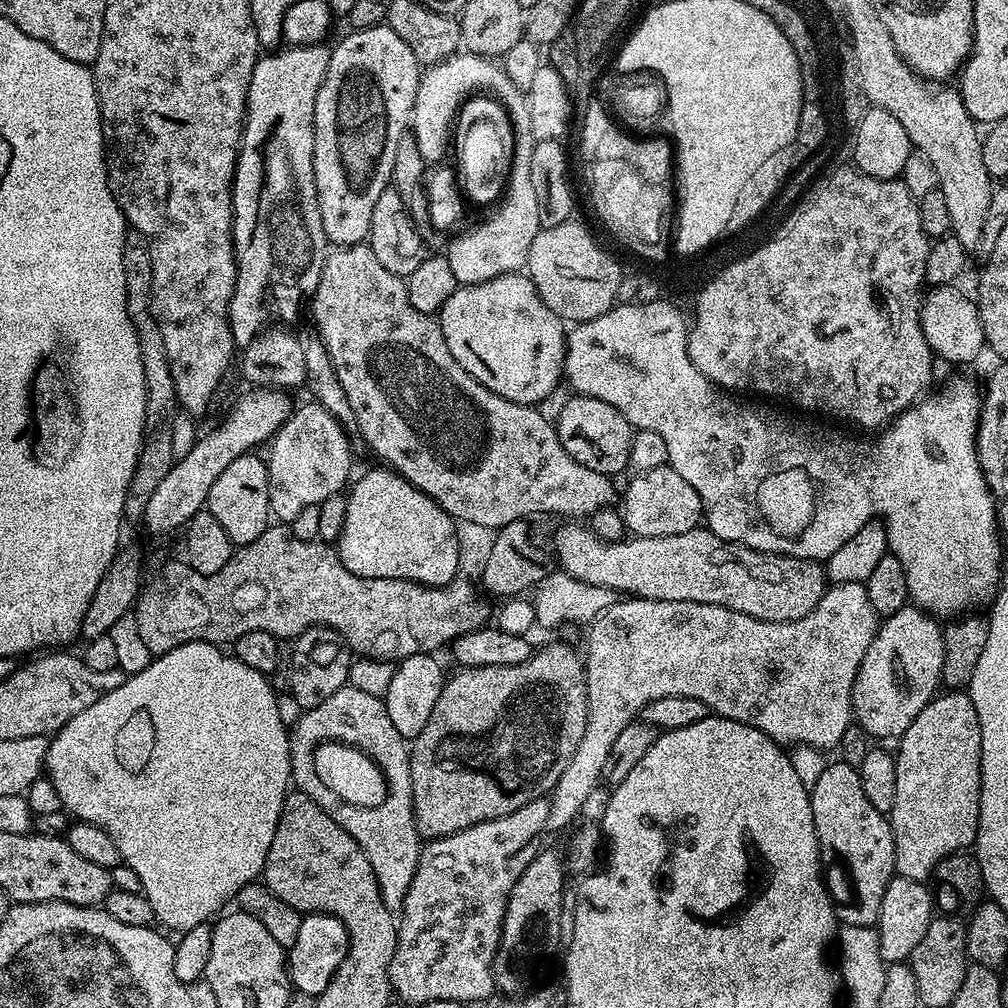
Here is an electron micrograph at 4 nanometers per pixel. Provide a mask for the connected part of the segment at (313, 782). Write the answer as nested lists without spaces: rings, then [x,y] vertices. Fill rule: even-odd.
[[[351,686],[340,688],[326,702],[318,702],[318,706],[301,711],[298,722],[291,725],[290,766],[292,767],[291,783],[303,795],[308,796],[370,858],[370,866],[374,870],[374,878],[378,878],[378,890],[382,894],[382,902],[393,910],[403,909],[404,896],[410,890],[410,882],[414,882],[415,867],[409,864],[395,864],[392,860],[420,859],[422,837],[416,831],[416,815],[414,814],[414,798],[412,797],[412,779],[410,778],[410,744],[402,734],[398,734],[394,722],[390,722],[390,714],[386,714],[386,706],[381,697],[366,694]],[[336,741],[361,749],[379,766],[387,784],[385,800],[373,808],[359,808],[347,804],[338,794],[334,794],[325,783],[320,782],[314,768],[314,754],[320,744]]]

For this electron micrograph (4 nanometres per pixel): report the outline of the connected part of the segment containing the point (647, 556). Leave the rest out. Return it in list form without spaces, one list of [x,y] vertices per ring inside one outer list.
[[[583,523],[561,524],[552,544],[563,572],[632,598],[698,602],[738,610],[766,622],[790,622],[806,618],[826,591],[826,572],[817,561],[759,552],[718,538],[704,526],[677,536],[603,540]]]

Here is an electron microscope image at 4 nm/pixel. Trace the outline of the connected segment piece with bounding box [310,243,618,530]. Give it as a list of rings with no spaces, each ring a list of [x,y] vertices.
[[[367,243],[340,246],[335,251],[336,253],[333,251],[327,257],[316,292],[310,297],[312,320],[316,323],[315,331],[318,333],[318,337],[328,351],[330,362],[337,371],[338,381],[346,390],[350,406],[353,407],[354,414],[357,416],[359,435],[372,447],[376,455],[384,459],[381,461],[387,467],[399,472],[401,476],[405,476],[414,487],[420,488],[430,499],[441,504],[453,520],[457,522],[465,520],[466,523],[473,524],[476,528],[495,530],[507,524],[527,521],[529,519],[527,516],[536,516],[539,512],[557,512],[558,515],[564,516],[560,518],[590,518],[598,510],[617,503],[618,488],[616,492],[615,486],[612,485],[613,477],[603,476],[598,474],[598,470],[590,470],[588,467],[574,462],[574,458],[570,458],[570,454],[566,454],[566,450],[558,438],[555,423],[549,417],[547,420],[539,412],[541,410],[539,407],[516,404],[512,400],[494,394],[489,388],[479,384],[456,361],[454,354],[450,354],[450,350],[446,346],[446,338],[440,329],[439,319],[435,315],[419,312],[414,310],[414,306],[410,306],[407,283],[390,270],[386,270],[386,266],[382,266],[382,262],[378,262],[374,250],[368,247]]]

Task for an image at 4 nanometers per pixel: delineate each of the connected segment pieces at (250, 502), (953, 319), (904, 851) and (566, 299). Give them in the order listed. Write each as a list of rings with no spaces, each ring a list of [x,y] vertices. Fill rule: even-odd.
[[[245,454],[234,458],[222,474],[210,486],[206,510],[218,518],[222,530],[230,534],[233,545],[243,546],[254,542],[270,526],[270,494],[268,493],[268,465],[256,454]]]
[[[937,284],[923,293],[920,325],[933,357],[940,359],[941,356],[948,364],[968,364],[980,351],[985,351],[980,310],[975,299],[956,284]]]
[[[948,690],[943,694],[932,697],[929,704],[924,707],[910,722],[903,736],[899,737],[900,749],[895,749],[896,769],[898,770],[898,795],[894,797],[894,806],[890,813],[890,823],[894,834],[894,850],[896,851],[897,873],[911,880],[927,881],[933,875],[935,866],[942,862],[942,858],[953,856],[955,852],[963,852],[971,849],[976,842],[978,826],[980,825],[980,767],[982,766],[982,730],[978,726],[978,710],[974,706],[971,696],[964,690]]]
[[[575,222],[540,229],[534,242],[530,242],[526,274],[534,282],[542,302],[546,302],[546,306],[550,306],[550,310],[554,310],[554,314],[565,322],[583,322],[606,314],[606,310],[610,310],[617,303],[616,295],[620,292],[620,268],[616,265],[615,258],[607,256],[596,245],[595,238]]]

